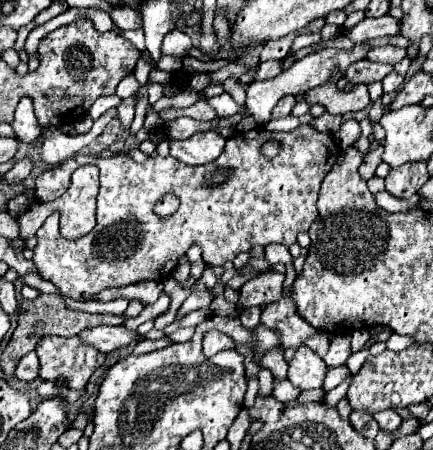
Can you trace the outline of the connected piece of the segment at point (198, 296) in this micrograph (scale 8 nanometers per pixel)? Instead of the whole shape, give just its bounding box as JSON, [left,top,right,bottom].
[176,280,212,318]

